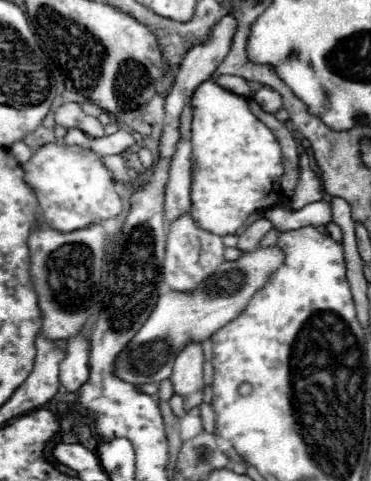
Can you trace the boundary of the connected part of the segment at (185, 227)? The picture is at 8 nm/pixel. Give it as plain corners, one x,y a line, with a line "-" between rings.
179,216
179,220
173,220
169,226
167,236
167,252
165,252
165,266
163,266
163,280
165,284
175,292
193,292
211,272
219,268
223,262
225,246
217,234
211,234
203,228
199,228
193,218

